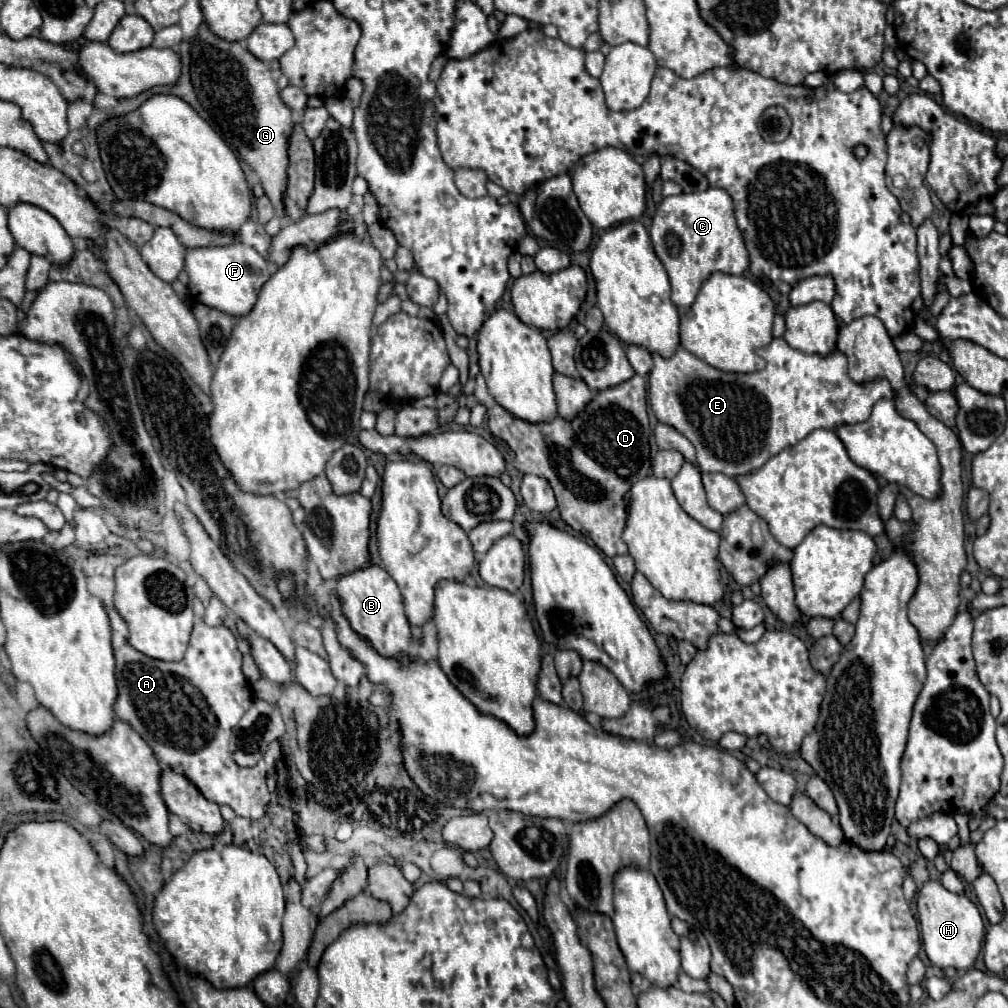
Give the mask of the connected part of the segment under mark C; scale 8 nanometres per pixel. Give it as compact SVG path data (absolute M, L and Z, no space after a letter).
M723 188L663 198L653 216L651 242L669 274L671 302L675 306L689 308L703 280L715 270L739 276L749 268L749 254L733 216L733 202Z

